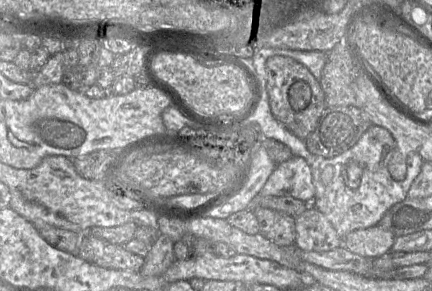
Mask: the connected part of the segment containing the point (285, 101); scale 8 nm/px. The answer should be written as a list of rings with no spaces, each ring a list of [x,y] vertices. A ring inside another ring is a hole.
[[[272,56],[266,62],[267,93],[274,118],[296,137],[305,140],[316,128],[326,109],[325,95],[312,73],[287,56]]]

